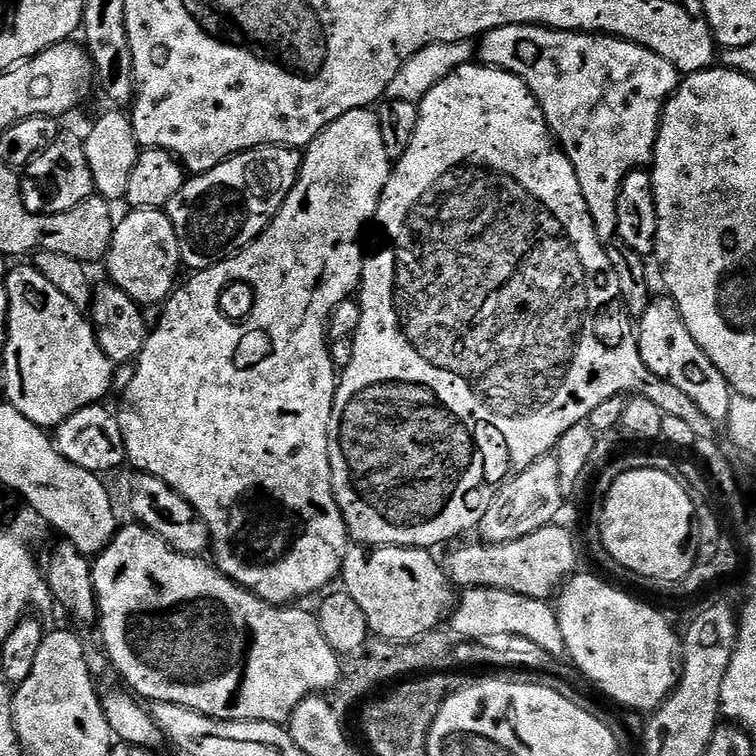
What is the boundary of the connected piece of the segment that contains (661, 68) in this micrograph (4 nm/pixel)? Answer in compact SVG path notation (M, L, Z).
M533 24L498 26L498 30L490 30L479 37L478 60L489 68L501 68L526 82L546 118L548 129L578 174L578 186L582 186L582 198L586 198L586 210L590 210L600 243L605 246L611 244L617 239L618 194L622 190L622 182L632 172L651 165L660 133L660 115L680 85L682 73L670 66L666 58L658 58L658 54L629 40L619 40L617 36L559 32Z

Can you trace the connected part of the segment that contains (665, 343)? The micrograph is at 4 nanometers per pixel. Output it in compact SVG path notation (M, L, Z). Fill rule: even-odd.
M661 294L650 300L646 312L638 319L636 341L642 354L642 362L646 362L655 376L670 382L670 386L678 386L678 390L687 394L690 402L694 402L694 406L698 406L698 410L702 410L708 420L727 421L734 393L728 387L726 378L722 378L718 366L714 366L714 362L706 358L698 342L690 338L690 330L686 330L686 322L671 296Z

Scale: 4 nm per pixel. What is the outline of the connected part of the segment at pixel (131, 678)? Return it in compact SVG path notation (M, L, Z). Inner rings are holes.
M128 522L125 528L123 525L113 540L100 551L99 556L91 561L91 566L93 588L96 591L98 629L100 628L100 640L104 643L102 651L114 672L116 668L117 674L129 684L128 688L141 701L174 702L178 706L186 706L192 712L206 714L219 720L257 720L287 725L298 702L302 702L308 696L327 693L335 689L336 683L340 681L341 657L330 646L330 642L326 642L320 623L311 611L308 613L306 609L300 608L304 606L268 604L241 584L236 584L228 576L222 575L215 563L208 561L207 564L199 555L175 552L162 537L154 535L143 524Z

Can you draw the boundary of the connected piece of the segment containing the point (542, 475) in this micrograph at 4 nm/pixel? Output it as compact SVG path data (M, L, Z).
M554 454L539 456L533 464L521 467L491 493L478 529L479 535L484 535L481 537L490 544L505 544L526 538L526 534L534 534L534 530L554 525L555 515L565 503L566 494L558 478L558 458Z

